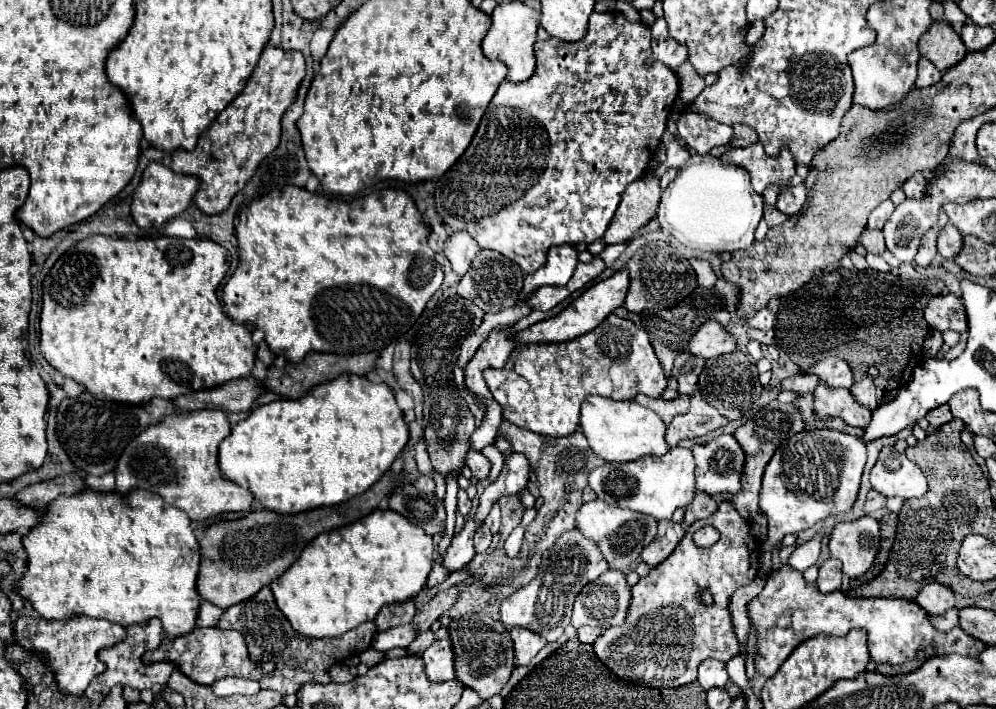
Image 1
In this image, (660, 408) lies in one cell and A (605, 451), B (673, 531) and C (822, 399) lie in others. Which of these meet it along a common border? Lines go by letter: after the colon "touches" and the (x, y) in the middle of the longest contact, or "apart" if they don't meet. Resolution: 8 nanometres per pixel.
A: touches (651, 410)
B: apart
C: apart

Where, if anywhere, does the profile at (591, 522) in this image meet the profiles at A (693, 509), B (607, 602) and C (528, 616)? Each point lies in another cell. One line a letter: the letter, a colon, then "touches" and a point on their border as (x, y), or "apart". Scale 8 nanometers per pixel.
A: apart
B: touches (618, 570)
C: touches (596, 545)

